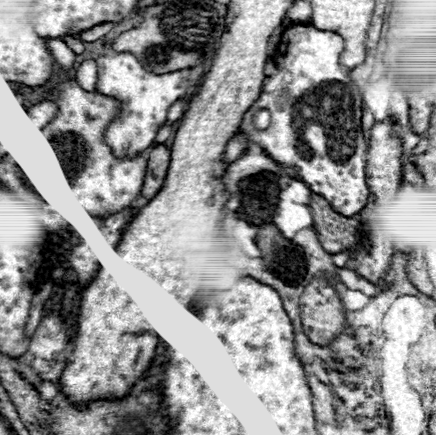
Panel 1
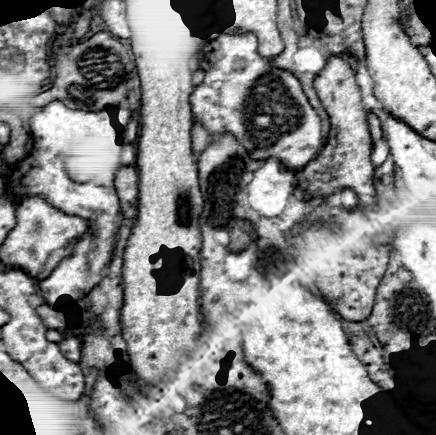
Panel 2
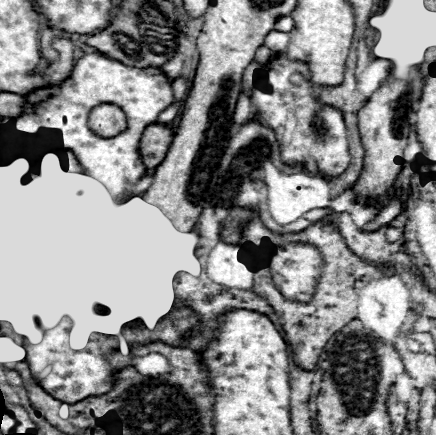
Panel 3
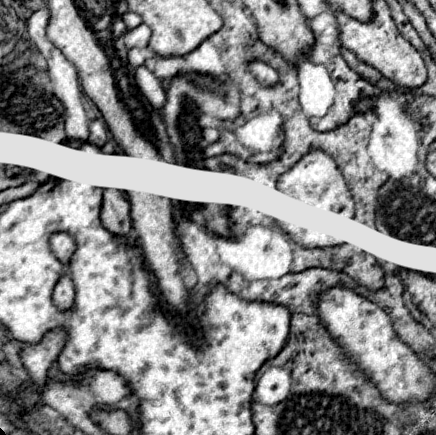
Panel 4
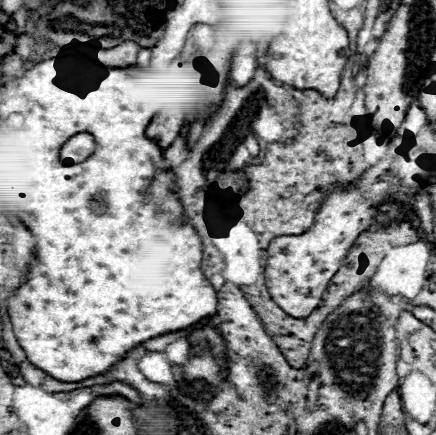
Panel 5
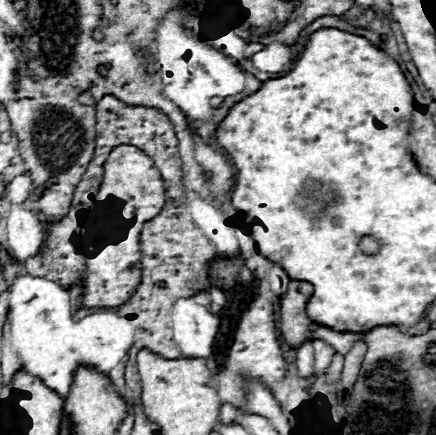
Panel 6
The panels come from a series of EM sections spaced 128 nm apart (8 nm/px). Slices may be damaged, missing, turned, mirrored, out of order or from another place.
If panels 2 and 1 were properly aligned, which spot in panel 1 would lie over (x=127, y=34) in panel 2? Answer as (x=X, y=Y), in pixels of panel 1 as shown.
(x=217, y=1)

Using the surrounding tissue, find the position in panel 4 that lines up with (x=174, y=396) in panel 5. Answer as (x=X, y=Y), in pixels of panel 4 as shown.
(x=304, y=401)

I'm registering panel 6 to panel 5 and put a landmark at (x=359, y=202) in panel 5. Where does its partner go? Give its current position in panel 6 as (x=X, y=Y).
(x=86, y=270)

